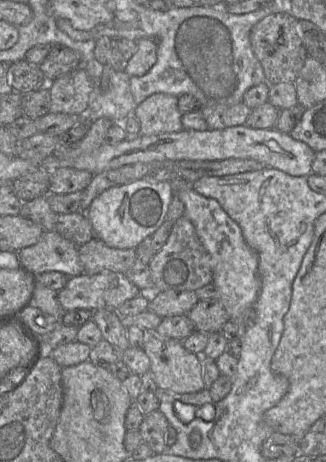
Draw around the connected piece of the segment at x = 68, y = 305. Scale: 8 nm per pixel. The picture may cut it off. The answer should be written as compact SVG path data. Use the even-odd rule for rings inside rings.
M100 272L93 275L79 274L69 277L66 285L58 291L58 300L63 311L74 309L116 310L126 301L141 293L124 273Z

